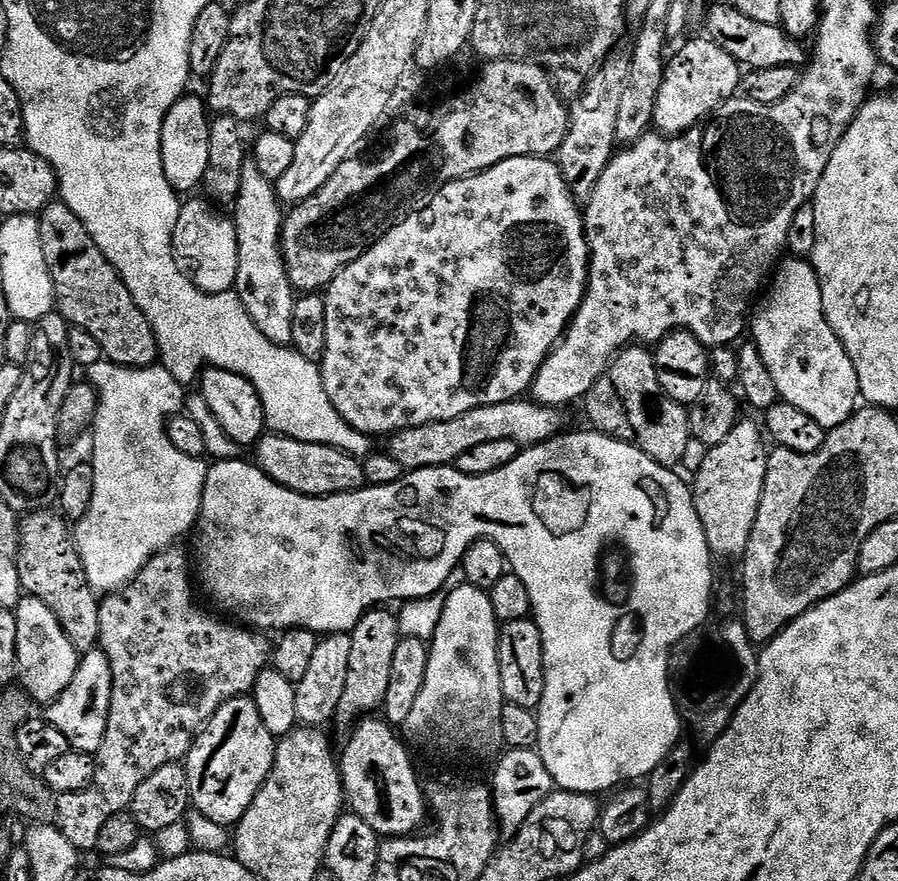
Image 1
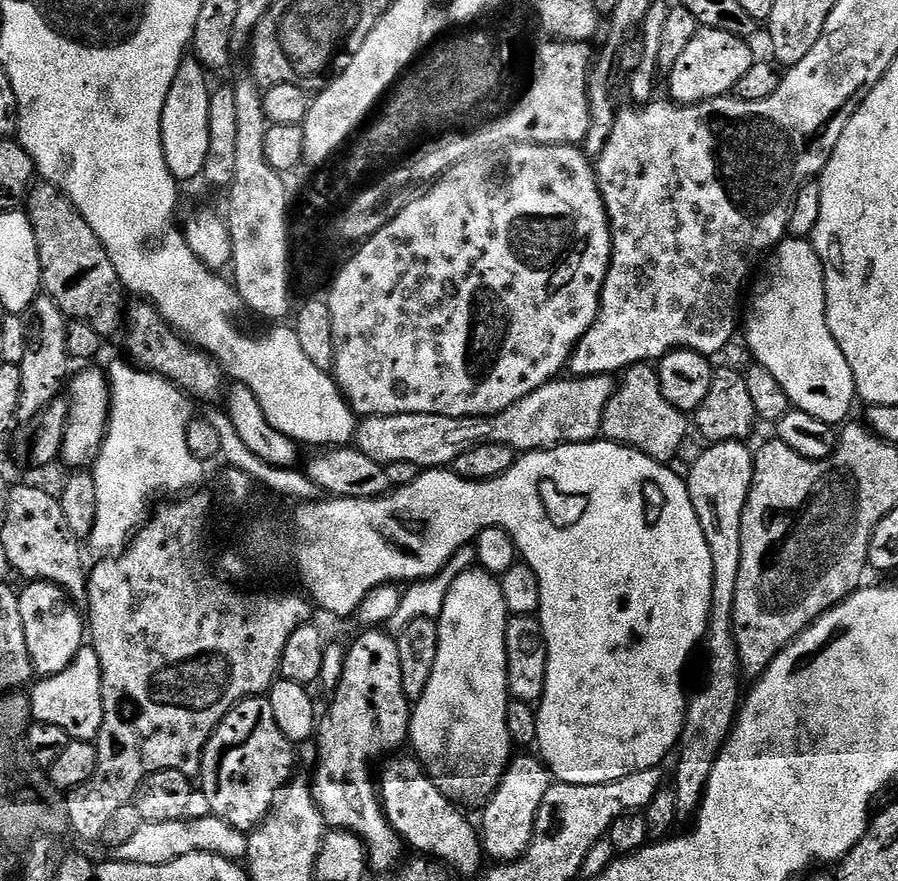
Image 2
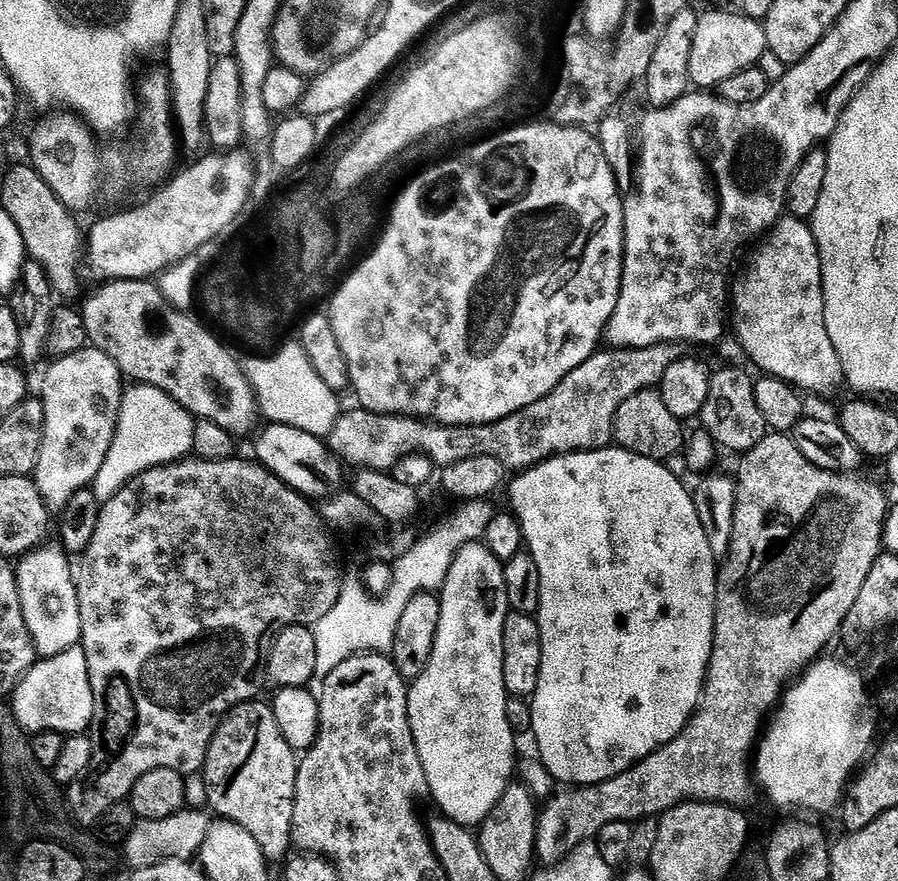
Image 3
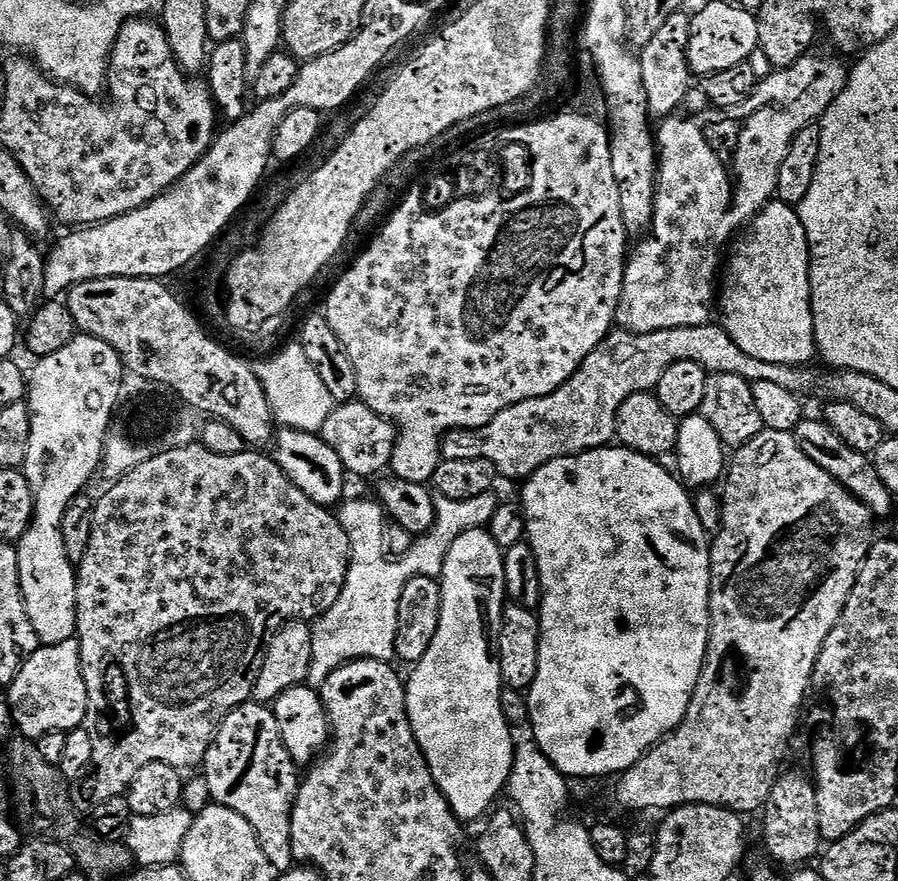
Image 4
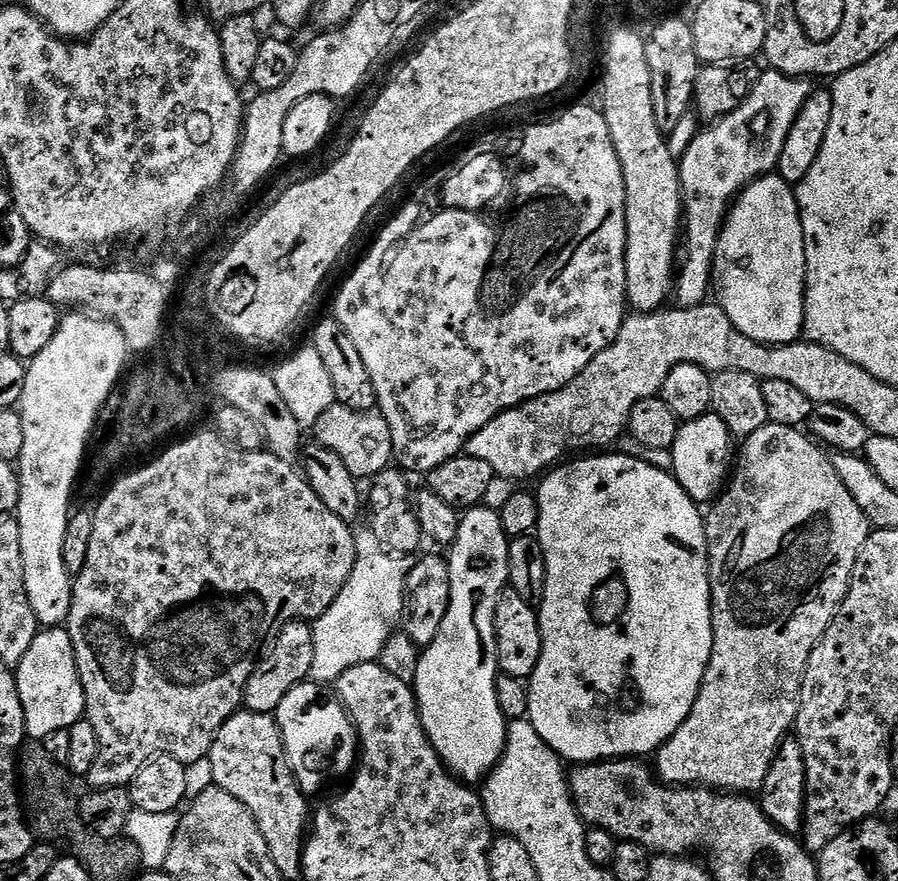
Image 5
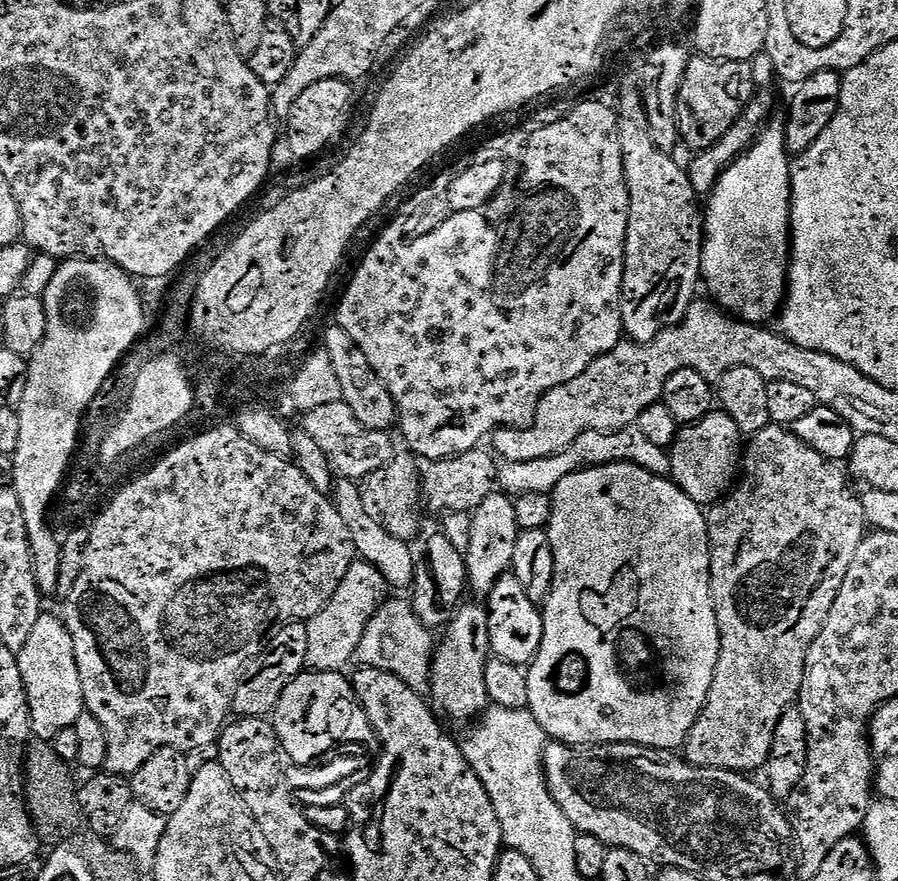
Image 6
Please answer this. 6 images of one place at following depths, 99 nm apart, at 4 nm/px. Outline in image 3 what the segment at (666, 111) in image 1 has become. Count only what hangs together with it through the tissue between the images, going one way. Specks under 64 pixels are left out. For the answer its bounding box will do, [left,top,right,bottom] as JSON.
[690,10,768,89]

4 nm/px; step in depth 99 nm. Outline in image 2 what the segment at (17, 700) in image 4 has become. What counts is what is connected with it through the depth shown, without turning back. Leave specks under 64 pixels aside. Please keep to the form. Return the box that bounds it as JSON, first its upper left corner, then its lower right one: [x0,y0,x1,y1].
[31,646,104,741]

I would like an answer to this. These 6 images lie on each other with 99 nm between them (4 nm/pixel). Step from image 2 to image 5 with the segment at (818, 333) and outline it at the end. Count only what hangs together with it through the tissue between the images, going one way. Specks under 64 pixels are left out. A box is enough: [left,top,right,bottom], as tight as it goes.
[711,174,806,348]

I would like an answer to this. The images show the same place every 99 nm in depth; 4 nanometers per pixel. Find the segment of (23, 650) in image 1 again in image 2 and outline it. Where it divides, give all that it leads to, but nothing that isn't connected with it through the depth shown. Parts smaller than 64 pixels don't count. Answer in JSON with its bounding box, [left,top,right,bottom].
[19,580,86,678]

